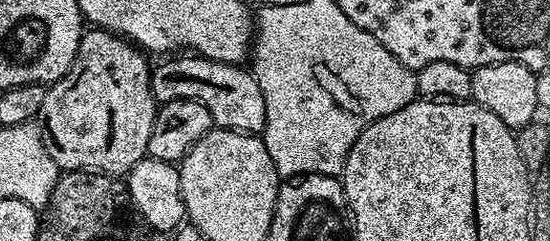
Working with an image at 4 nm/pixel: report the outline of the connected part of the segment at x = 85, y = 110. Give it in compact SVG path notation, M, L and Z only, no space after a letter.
M90 27L80 39L76 59L66 75L49 86L37 120L40 122L44 147L62 171L93 171L107 175L129 173L141 157L147 156L148 135L158 113L158 105L150 86L151 62L133 41L109 33L107 29Z

